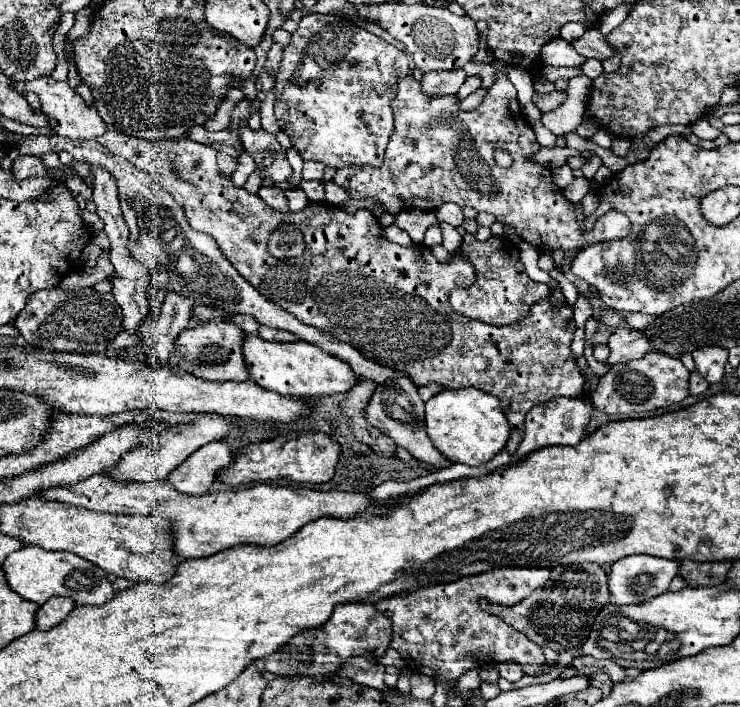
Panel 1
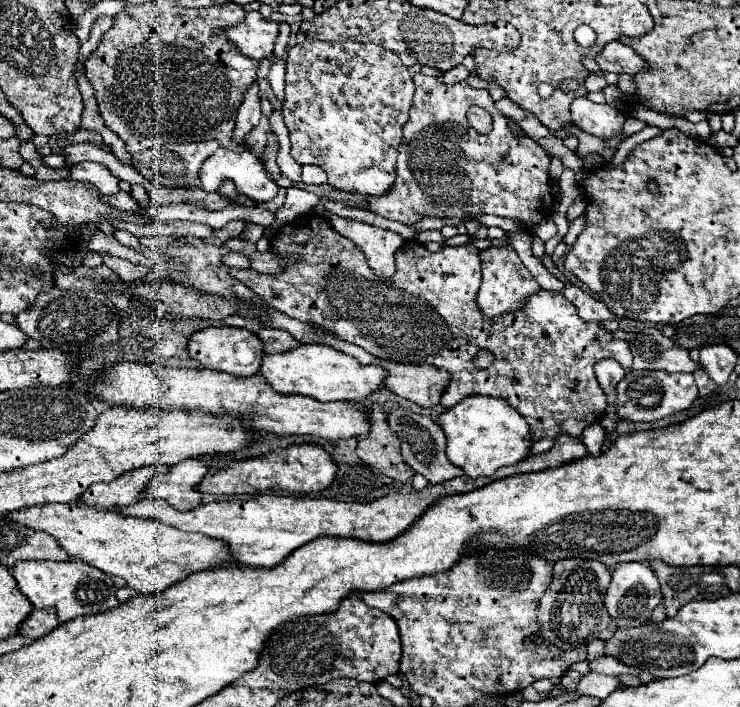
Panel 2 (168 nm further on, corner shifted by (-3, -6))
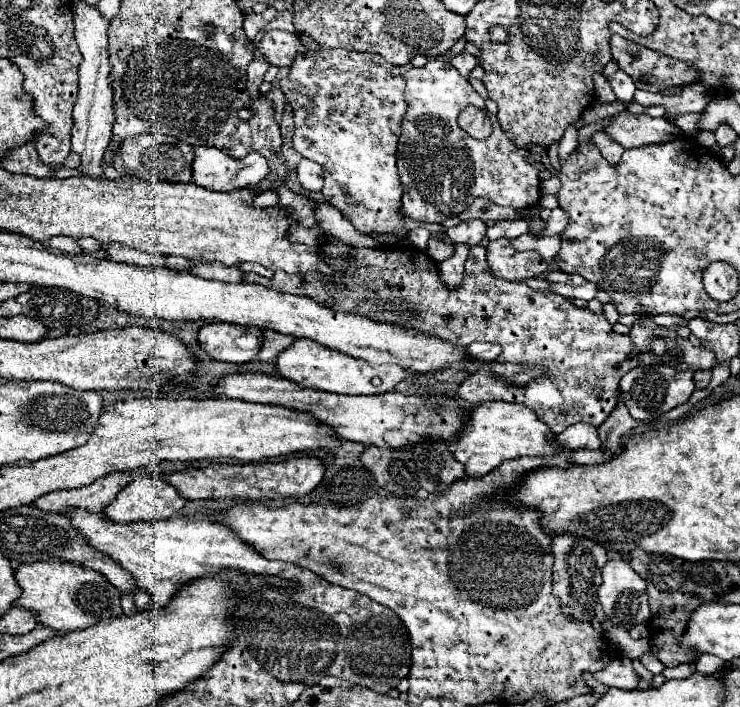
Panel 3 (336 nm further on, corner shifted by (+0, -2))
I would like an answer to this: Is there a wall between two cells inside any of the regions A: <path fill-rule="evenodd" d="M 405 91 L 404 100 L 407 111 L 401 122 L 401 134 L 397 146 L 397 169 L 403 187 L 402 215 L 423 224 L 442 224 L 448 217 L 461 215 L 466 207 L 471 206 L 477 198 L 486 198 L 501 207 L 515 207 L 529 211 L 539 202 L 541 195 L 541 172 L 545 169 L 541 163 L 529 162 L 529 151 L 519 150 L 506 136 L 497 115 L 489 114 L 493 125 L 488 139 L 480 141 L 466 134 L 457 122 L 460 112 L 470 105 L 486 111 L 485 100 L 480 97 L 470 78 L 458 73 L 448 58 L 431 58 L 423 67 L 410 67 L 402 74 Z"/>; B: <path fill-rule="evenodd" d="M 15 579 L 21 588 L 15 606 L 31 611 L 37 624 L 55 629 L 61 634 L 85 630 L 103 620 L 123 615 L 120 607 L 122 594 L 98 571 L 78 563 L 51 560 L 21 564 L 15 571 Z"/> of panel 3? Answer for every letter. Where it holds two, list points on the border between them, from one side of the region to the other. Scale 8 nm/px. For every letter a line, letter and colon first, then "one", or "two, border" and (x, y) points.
A: one
B: one

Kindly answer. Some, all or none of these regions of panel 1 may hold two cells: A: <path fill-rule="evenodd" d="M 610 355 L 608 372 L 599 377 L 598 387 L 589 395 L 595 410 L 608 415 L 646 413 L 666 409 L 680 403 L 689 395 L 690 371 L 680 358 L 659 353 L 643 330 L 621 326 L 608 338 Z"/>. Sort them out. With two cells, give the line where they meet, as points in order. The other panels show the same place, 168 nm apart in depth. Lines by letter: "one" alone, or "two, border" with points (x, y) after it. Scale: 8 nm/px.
A: two, border (656, 352), (648, 352), (642, 357), (609, 366)

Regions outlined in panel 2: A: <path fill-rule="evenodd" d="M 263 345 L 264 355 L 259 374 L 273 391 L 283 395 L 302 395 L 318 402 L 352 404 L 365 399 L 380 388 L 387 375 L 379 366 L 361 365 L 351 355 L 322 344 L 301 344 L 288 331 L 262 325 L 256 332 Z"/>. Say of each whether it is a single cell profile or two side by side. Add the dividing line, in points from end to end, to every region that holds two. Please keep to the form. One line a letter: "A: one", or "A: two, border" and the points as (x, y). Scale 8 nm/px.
A: two, border (301, 345), (282, 352), (264, 354)

